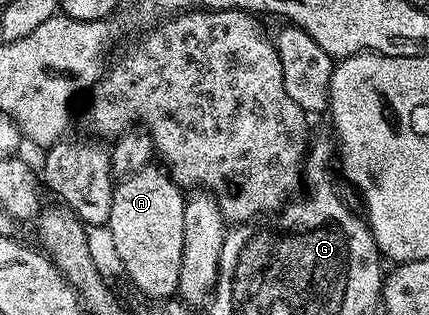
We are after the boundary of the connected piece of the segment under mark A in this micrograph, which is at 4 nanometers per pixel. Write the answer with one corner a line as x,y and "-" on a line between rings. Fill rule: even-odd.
152,162
115,184
113,206
106,231
111,231
115,256
123,263
129,279
147,298
176,295
181,274
181,254
185,242
184,193
171,181
166,167

